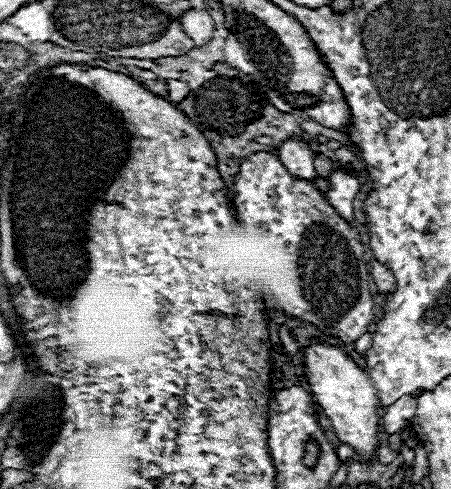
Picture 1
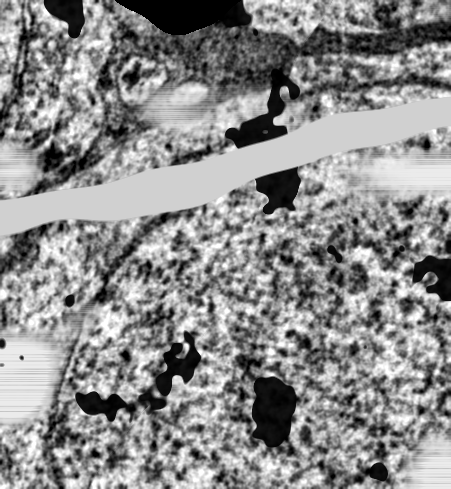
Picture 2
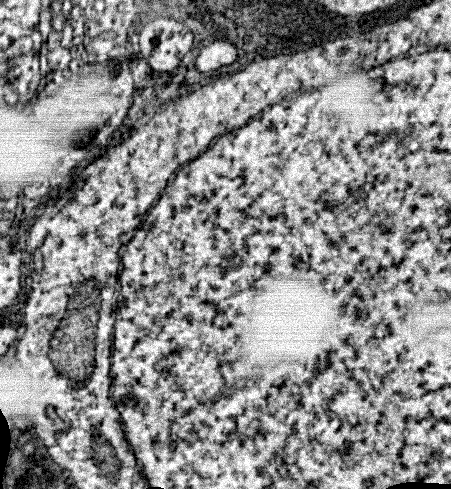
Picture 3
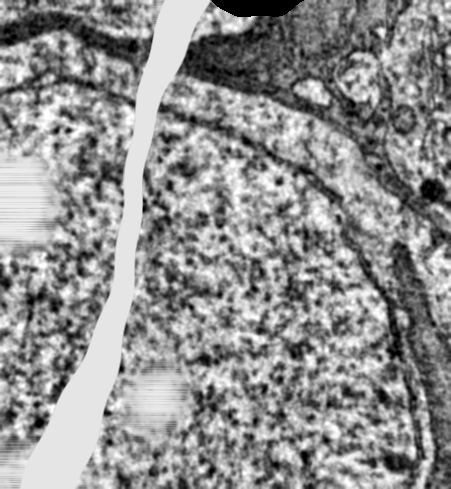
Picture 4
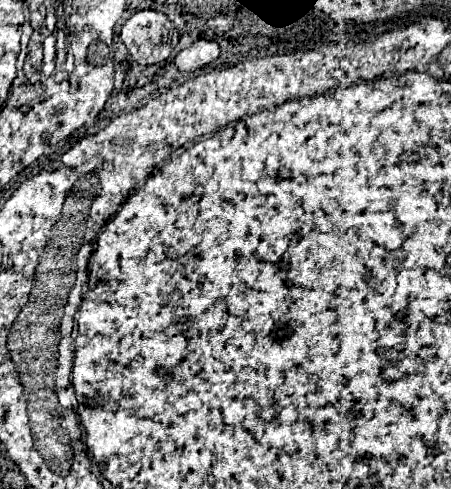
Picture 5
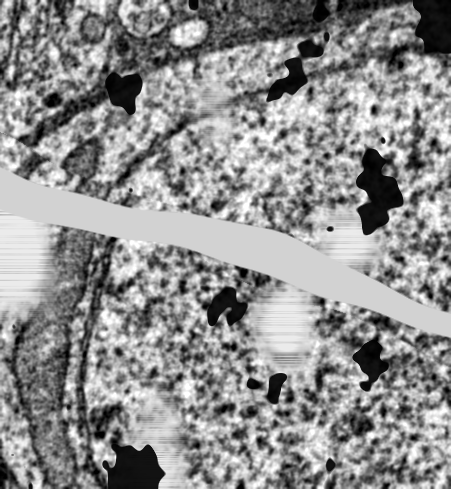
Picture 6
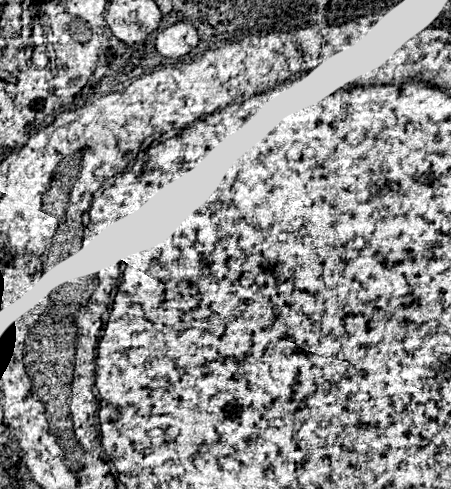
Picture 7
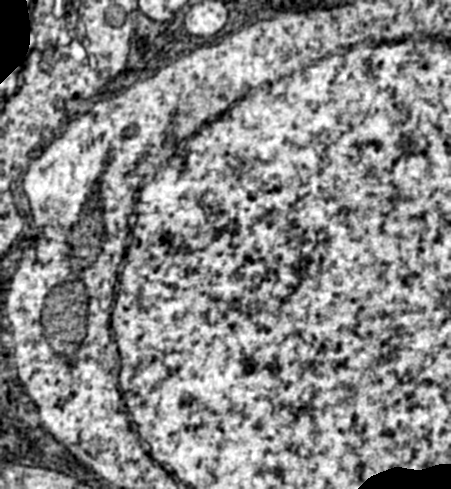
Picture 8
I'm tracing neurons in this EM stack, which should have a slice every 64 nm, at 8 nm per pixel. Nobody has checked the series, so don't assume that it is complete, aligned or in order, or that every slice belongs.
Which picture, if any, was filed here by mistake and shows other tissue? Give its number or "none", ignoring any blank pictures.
1

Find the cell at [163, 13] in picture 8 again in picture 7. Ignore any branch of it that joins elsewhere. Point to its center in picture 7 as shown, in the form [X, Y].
[133, 17]

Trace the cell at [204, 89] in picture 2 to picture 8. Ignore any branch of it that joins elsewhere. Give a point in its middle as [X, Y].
[207, 19]

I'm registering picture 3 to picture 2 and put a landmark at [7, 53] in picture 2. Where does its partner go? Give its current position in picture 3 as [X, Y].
[31, 39]

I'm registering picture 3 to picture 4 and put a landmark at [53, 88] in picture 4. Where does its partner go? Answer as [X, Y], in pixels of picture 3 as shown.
[445, 57]

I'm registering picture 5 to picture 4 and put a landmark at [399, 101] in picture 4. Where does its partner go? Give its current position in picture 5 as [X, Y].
[102, 40]

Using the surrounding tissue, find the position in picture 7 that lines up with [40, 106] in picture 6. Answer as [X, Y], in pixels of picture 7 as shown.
[27, 112]

